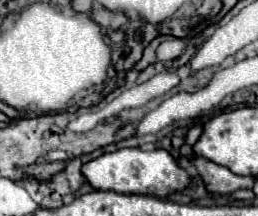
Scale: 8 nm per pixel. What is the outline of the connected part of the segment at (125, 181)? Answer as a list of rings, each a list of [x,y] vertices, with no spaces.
[[[121,148],[117,152],[103,154],[83,166],[87,182],[97,190],[113,190],[117,194],[145,194],[165,198],[173,192],[183,192],[191,186],[191,174],[179,166],[179,162],[163,148],[145,152],[139,148]]]

